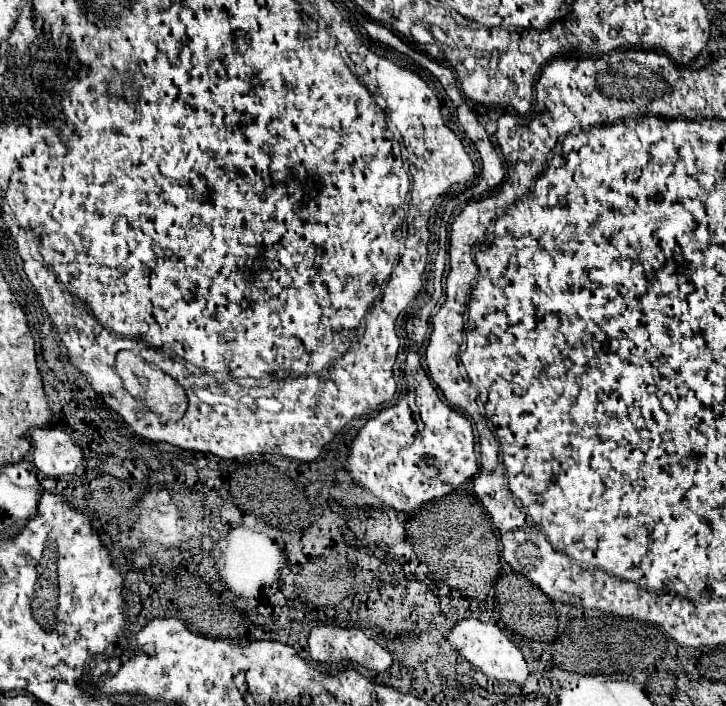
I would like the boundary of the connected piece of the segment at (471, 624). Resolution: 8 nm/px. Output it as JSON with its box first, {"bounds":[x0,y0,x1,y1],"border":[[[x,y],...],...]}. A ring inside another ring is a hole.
{"bounds":[448,619,528,683],"border":[[[476,619],[458,621],[448,637],[450,645],[468,659],[474,667],[478,667],[486,677],[496,681],[510,681],[510,683],[524,683],[528,677],[528,665],[522,651],[492,623],[482,623]]]}

